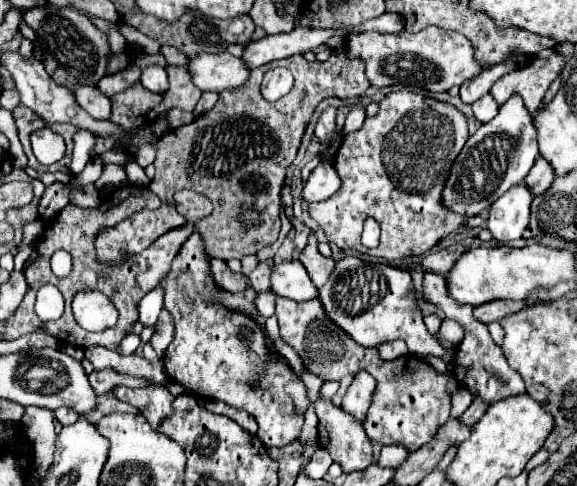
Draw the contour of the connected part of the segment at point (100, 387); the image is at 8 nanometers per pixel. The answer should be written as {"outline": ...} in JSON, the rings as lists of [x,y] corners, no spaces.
{"outline":[[[106,368],[106,370],[100,370],[100,372],[92,372],[90,380],[92,380],[92,386],[94,386],[94,391],[97,395],[107,393],[115,386],[120,385],[131,388],[143,388],[149,385],[141,378],[134,378],[127,374],[116,372],[112,368]]]}

